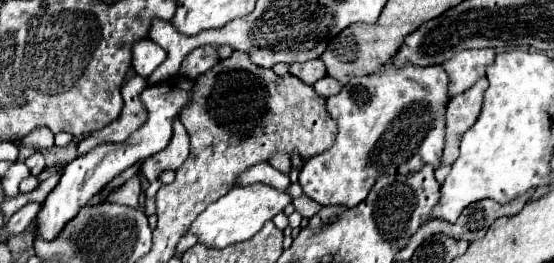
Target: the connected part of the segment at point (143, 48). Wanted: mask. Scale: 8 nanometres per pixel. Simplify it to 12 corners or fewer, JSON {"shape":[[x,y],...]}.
{"shape":[[150,39],[132,45],[132,67],[150,77],[166,51]]}

